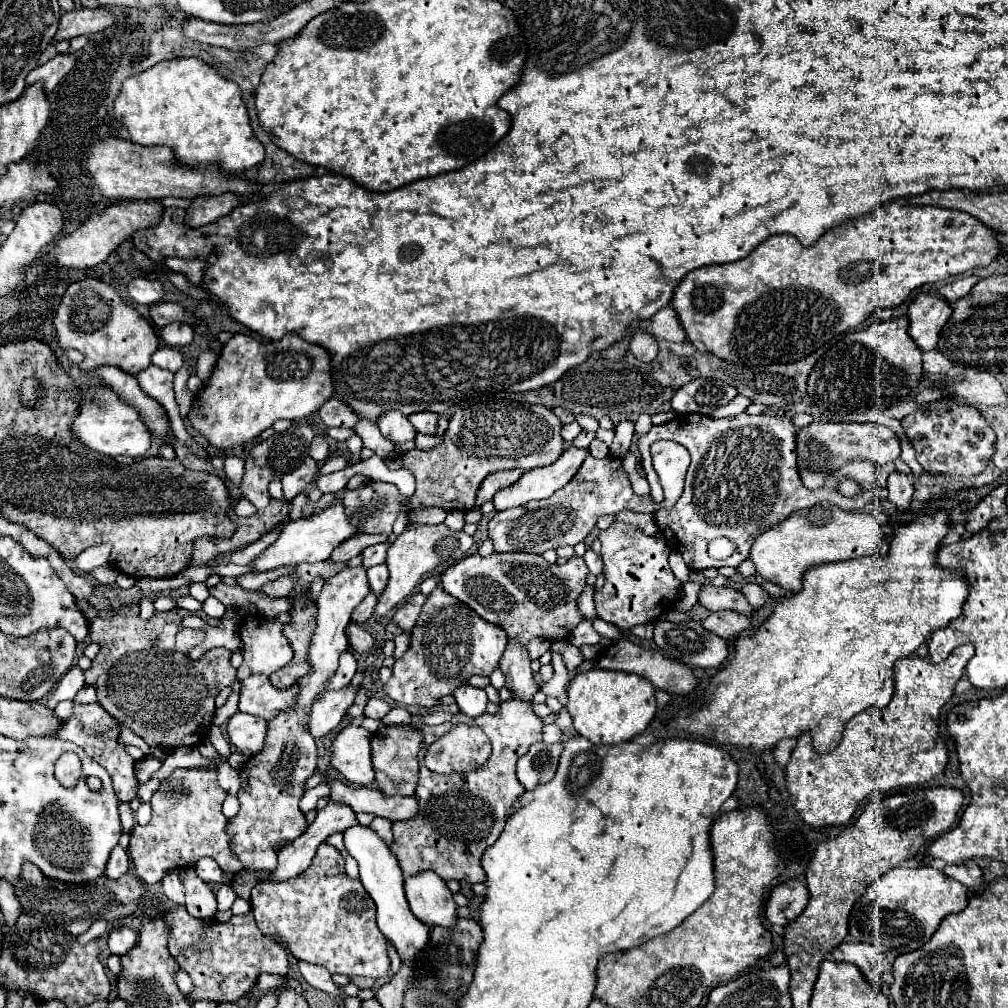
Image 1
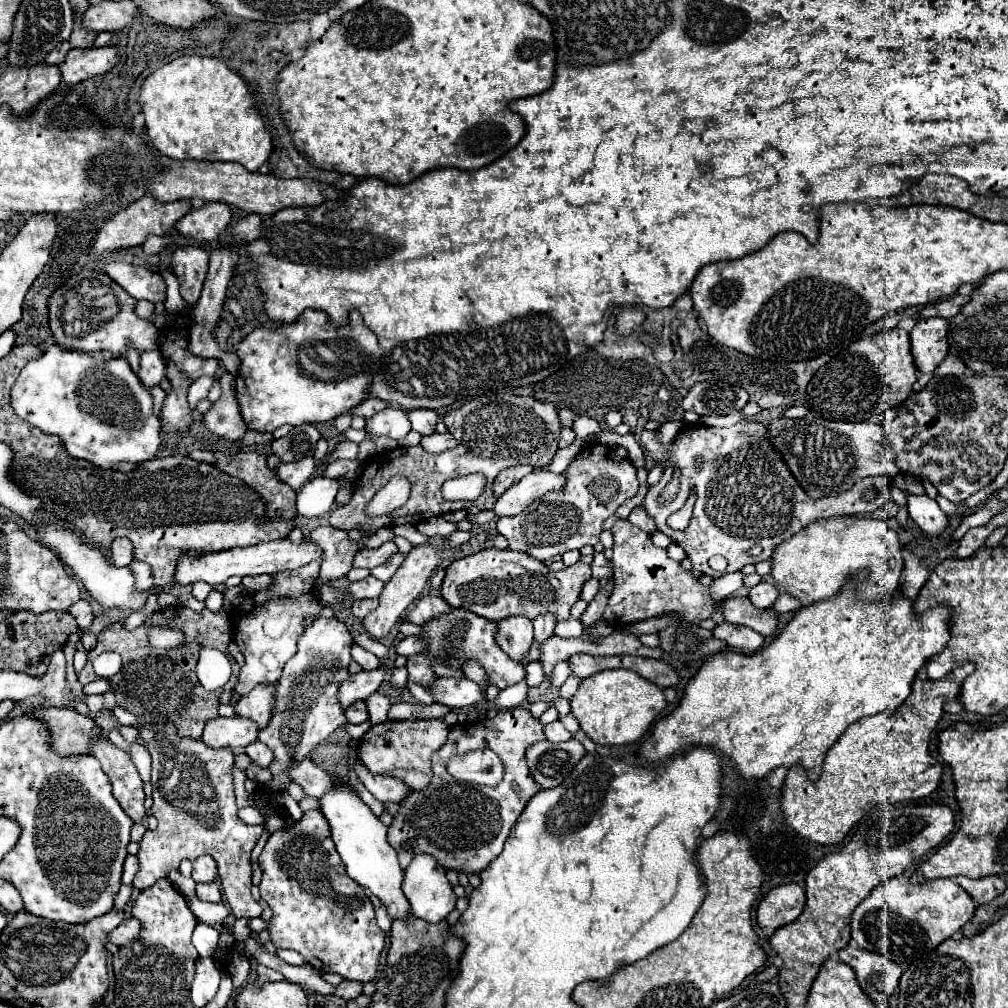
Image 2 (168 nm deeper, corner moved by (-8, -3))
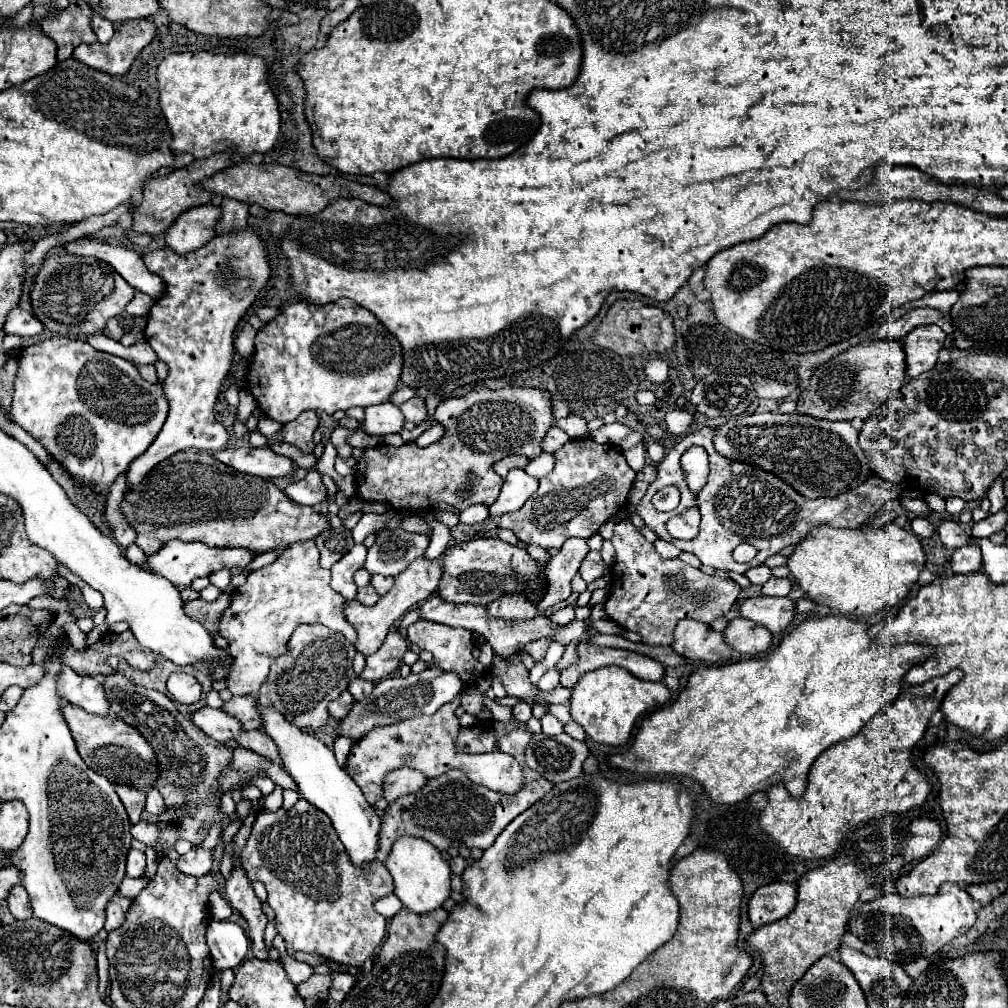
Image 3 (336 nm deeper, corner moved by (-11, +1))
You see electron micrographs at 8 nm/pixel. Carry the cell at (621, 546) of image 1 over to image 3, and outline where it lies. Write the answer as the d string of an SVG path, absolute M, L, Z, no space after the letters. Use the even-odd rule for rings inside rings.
M630 519L616 523L612 545L616 555L612 565L612 593L604 603L606 615L624 629L638 633L646 645L672 645L672 633L680 619L688 617L712 623L726 615L738 599L740 585L736 581L710 577L680 559L662 559Z

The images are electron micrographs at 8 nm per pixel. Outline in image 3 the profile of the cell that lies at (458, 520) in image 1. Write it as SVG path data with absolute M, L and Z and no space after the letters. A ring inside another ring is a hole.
M400 525L396 529L382 529L376 533L376 543L368 549L364 569L368 573L380 573L384 577L402 573L416 557L424 555L428 537L408 533Z

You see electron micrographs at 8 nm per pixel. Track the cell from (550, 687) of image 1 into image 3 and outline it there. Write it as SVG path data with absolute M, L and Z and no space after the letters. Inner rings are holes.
M550 705L550 713L552 713L562 725L566 725L568 721L572 721L572 717L570 717L570 707L568 707L568 705Z

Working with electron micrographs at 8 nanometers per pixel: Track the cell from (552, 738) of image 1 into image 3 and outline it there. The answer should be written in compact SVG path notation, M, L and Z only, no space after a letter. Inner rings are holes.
M544 713L542 717L540 717L540 723L542 723L542 733L546 733L548 737L554 737L554 735L560 735L562 731L564 731L564 727L562 727L562 723L556 719L556 717L552 717L550 713Z

